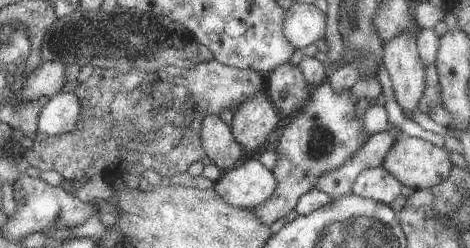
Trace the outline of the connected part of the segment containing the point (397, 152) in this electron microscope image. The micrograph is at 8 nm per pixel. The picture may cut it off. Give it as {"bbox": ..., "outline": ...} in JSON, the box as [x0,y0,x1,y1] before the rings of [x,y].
{"bbox":[383,137,454,190],"outline":[[[400,137],[385,156],[383,167],[404,186],[415,190],[435,187],[451,174],[454,166],[446,147],[439,147],[420,137]]]}

